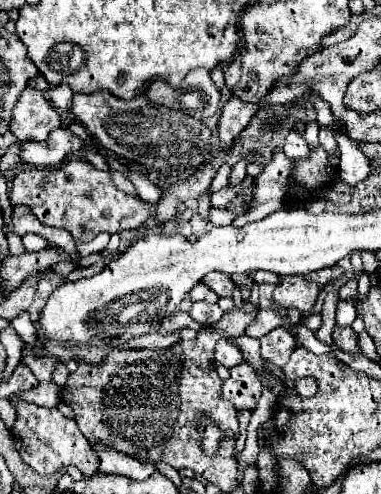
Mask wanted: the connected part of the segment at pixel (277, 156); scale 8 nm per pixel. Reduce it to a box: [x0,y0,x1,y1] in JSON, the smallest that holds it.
[233,148,293,227]

